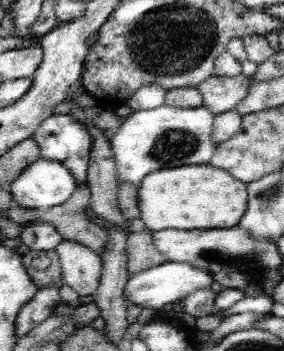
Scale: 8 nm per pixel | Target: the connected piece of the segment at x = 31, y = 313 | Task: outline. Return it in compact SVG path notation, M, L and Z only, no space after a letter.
M56 285L39 288L36 295L23 306L19 316L16 317L16 333L28 334L37 323L44 322L44 319L52 315L53 308L60 302L60 287Z

